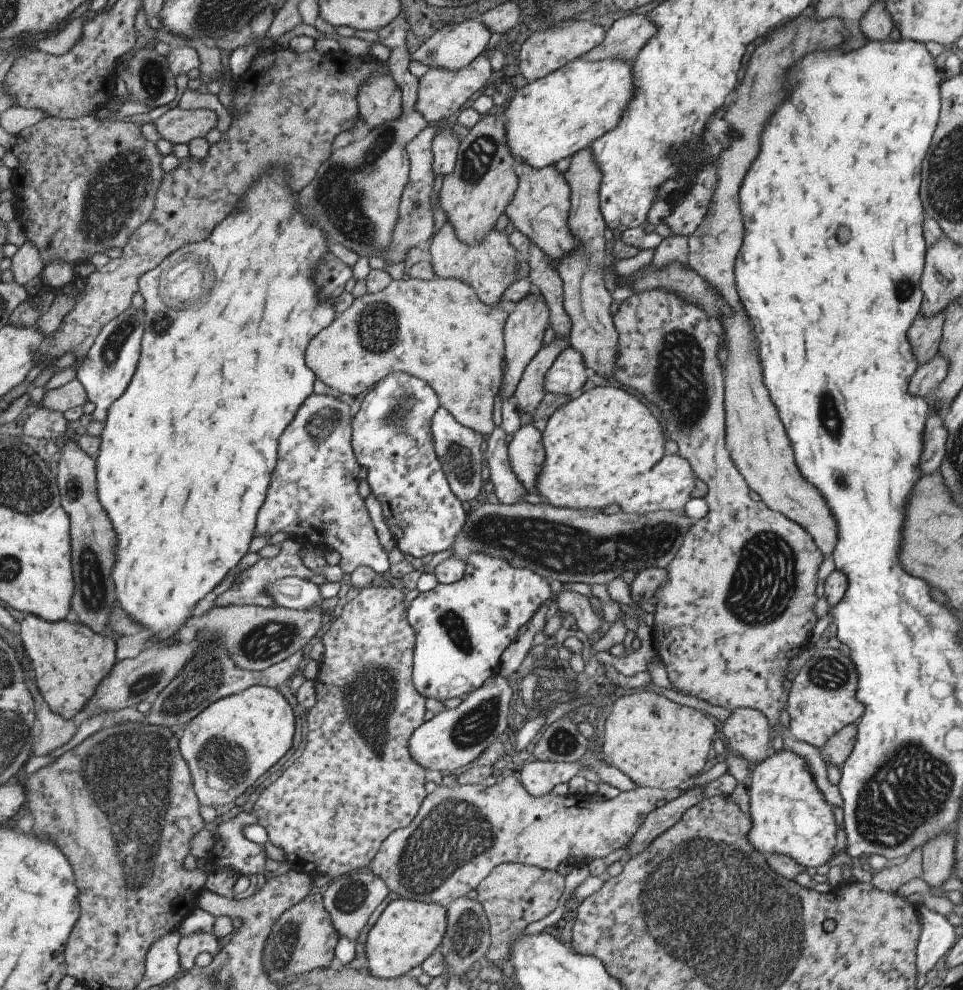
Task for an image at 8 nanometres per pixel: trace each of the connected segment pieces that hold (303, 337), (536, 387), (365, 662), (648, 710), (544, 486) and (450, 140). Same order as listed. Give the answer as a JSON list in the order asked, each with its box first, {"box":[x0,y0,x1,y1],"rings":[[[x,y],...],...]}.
[{"box":[98,167,336,642],"rings":[[[269,167],[269,172],[261,174],[253,186],[247,188],[241,196],[239,206],[219,222],[205,240],[189,243],[168,254],[159,265],[148,270],[139,278],[138,292],[143,298],[143,324],[145,346],[140,346],[141,366],[137,366],[137,378],[129,386],[129,394],[110,406],[108,419],[100,439],[102,440],[98,456],[98,491],[104,509],[109,512],[115,530],[119,532],[119,562],[113,570],[119,594],[119,606],[129,616],[151,630],[159,642],[171,636],[183,622],[187,622],[189,608],[195,606],[229,570],[234,570],[241,557],[248,552],[249,541],[254,536],[255,514],[265,498],[271,470],[275,466],[277,438],[285,426],[293,420],[301,403],[312,393],[316,376],[303,364],[303,350],[307,342],[320,330],[323,330],[336,316],[331,301],[317,302],[317,286],[311,282],[311,272],[323,260],[327,252],[327,240],[319,226],[311,226],[303,220],[301,212],[293,206],[297,204],[297,194],[289,192],[285,180],[290,178],[284,168]]]},{"box":[512,337,567,416],"rings":[[[555,337],[548,346],[540,348],[525,365],[512,394],[516,412],[531,416],[541,402],[544,392],[544,378],[555,360],[556,354],[567,346],[567,337]]]},{"box":[252,585,428,880],"rings":[[[370,585],[359,590],[352,600],[349,600],[339,613],[335,614],[335,620],[331,622],[328,630],[316,637],[321,642],[323,653],[318,661],[317,674],[313,680],[316,694],[315,704],[308,710],[307,733],[305,734],[305,746],[303,752],[289,764],[289,768],[283,770],[283,774],[271,784],[267,785],[257,796],[252,804],[252,812],[256,814],[257,824],[263,827],[267,835],[267,842],[282,848],[284,860],[289,868],[311,873],[312,875],[329,876],[330,880],[357,870],[366,870],[373,855],[377,852],[381,842],[394,830],[409,826],[415,816],[421,801],[425,798],[423,791],[423,769],[410,758],[408,740],[411,733],[428,716],[424,707],[425,698],[414,689],[412,683],[412,650],[414,647],[414,630],[406,619],[406,604],[403,603],[403,593],[391,585]]]},{"box":[602,691,715,789],"rings":[[[641,691],[623,695],[610,706],[609,715],[603,726],[602,762],[620,770],[637,787],[652,789],[679,788],[683,781],[694,779],[707,758],[709,746],[713,743],[715,726],[701,711],[677,704],[665,696]]]},{"box":[537,386,695,514],"rings":[[[600,386],[591,388],[587,392],[580,393],[575,398],[570,398],[564,405],[556,408],[553,413],[547,418],[545,428],[542,431],[542,445],[544,448],[544,462],[541,470],[538,471],[537,494],[544,496],[545,500],[556,507],[570,509],[591,509],[601,511],[605,506],[619,505],[620,512],[643,514],[660,510],[681,512],[685,502],[691,497],[691,490],[695,486],[695,473],[689,464],[689,461],[682,456],[663,455],[663,444],[666,442],[666,437],[662,431],[662,423],[658,418],[653,417],[648,407],[645,406],[643,400],[638,396],[631,394],[623,387],[615,386]]]},{"box":[431,124,459,175],"rings":[[[438,124],[438,132],[431,143],[433,174],[448,175],[457,160],[456,154],[459,141],[452,134],[452,126]]]}]

